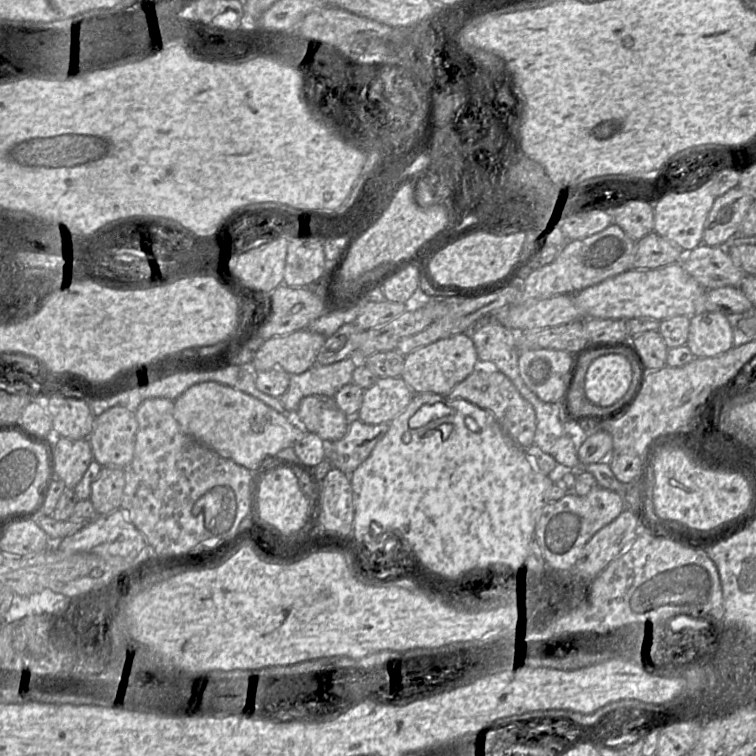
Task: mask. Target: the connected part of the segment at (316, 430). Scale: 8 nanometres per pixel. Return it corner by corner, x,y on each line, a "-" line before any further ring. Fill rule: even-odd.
311,395
298,406
298,424
307,432
316,434
325,443
334,443
348,432
350,419
333,397

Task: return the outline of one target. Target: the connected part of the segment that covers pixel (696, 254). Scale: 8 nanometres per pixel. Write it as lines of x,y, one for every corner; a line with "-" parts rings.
701,243
690,252
685,253
684,251
684,258
680,262
682,262
685,270
689,273
689,275
692,276
705,289
715,289
725,286
740,287
743,277
745,275
751,275
744,273
742,269
735,265
725,247
709,246
704,243

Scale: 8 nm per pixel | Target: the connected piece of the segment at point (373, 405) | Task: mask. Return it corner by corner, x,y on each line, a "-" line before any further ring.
379,377
374,385
364,390
362,405
356,417
366,424
389,424
407,407
414,394
401,377

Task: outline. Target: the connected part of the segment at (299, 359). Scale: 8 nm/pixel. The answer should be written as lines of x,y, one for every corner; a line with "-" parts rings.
310,329
272,337
257,350
251,370
254,374
271,369
301,374
316,364
317,354
327,338

